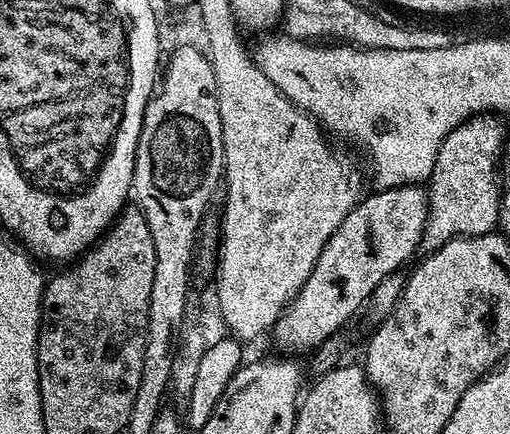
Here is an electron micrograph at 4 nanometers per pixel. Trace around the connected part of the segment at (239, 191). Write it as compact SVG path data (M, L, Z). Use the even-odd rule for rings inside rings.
M209 19L213 27L203 35L204 42L209 43L207 54L215 73L215 85L217 86L217 104L219 105L219 117L221 118L221 136L223 137L223 149L225 150L225 169L223 172L223 193L225 189L225 212L221 215L221 252L217 255L217 303L216 310L221 311L228 334L238 341L245 339L257 339L261 334L268 332L273 324L281 316L285 306L297 295L297 291L311 277L311 269L315 269L315 261L319 261L319 253L327 245L327 241L339 229L343 217L351 213L353 208L361 202L363 190L357 175L353 172L353 163L341 151L336 151L327 138L326 132L320 123L309 118L304 111L297 110L288 97L274 85L257 68L256 62L245 52L240 39L235 35L235 23L225 23L225 19Z

